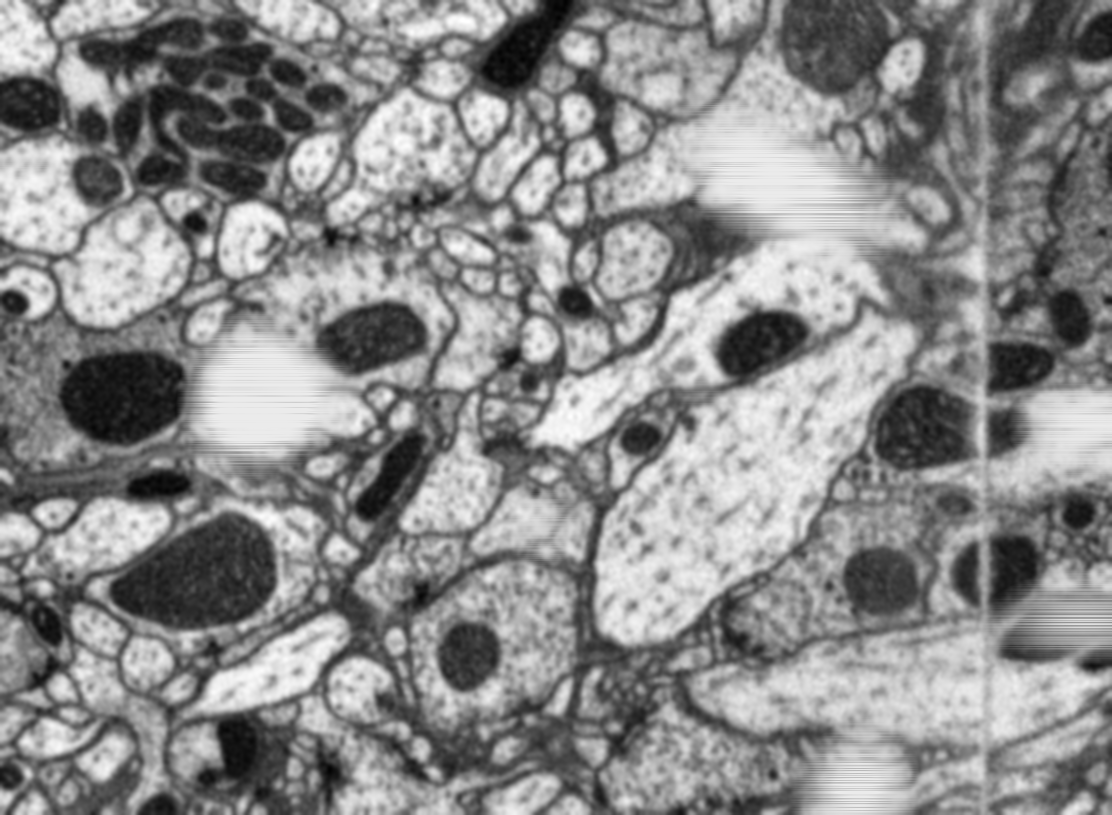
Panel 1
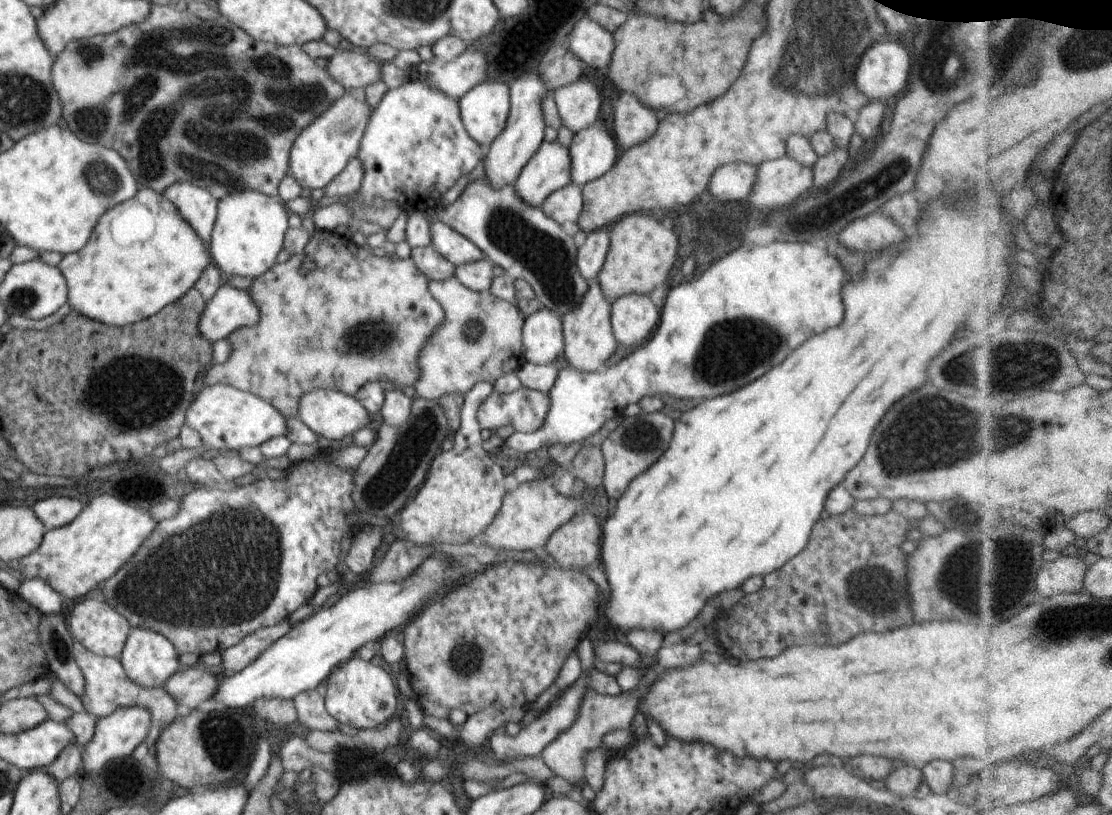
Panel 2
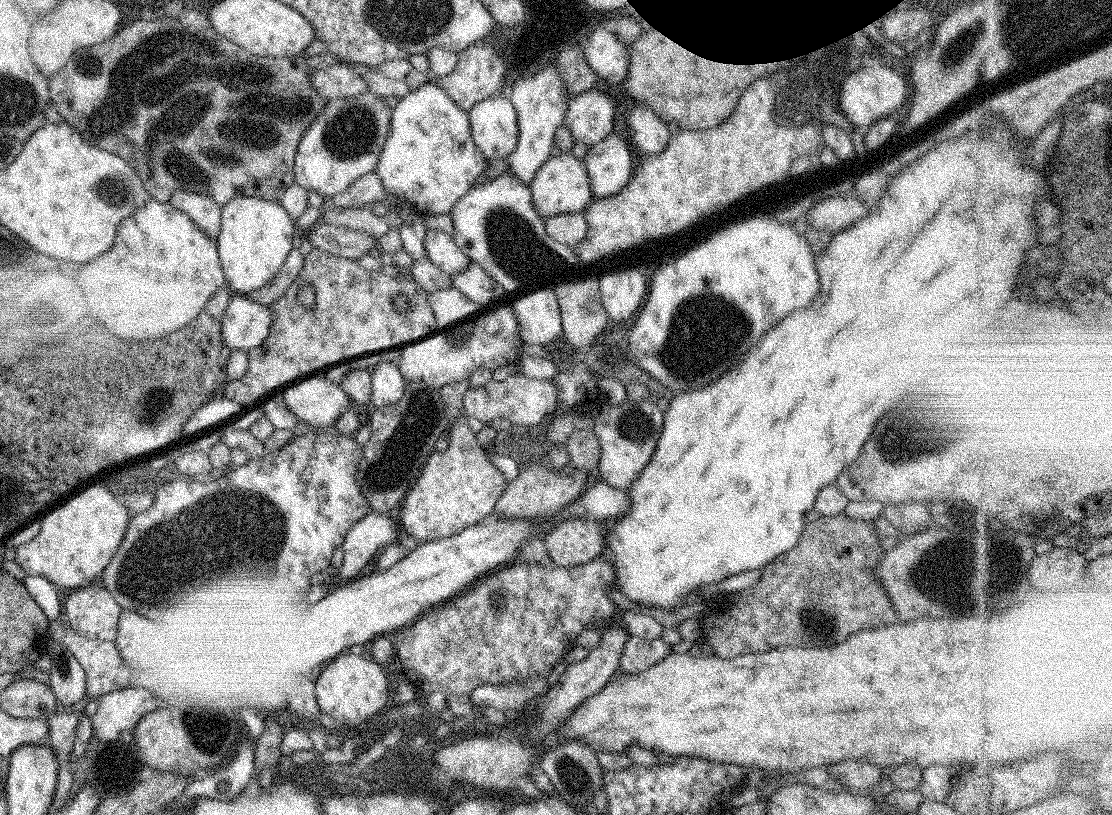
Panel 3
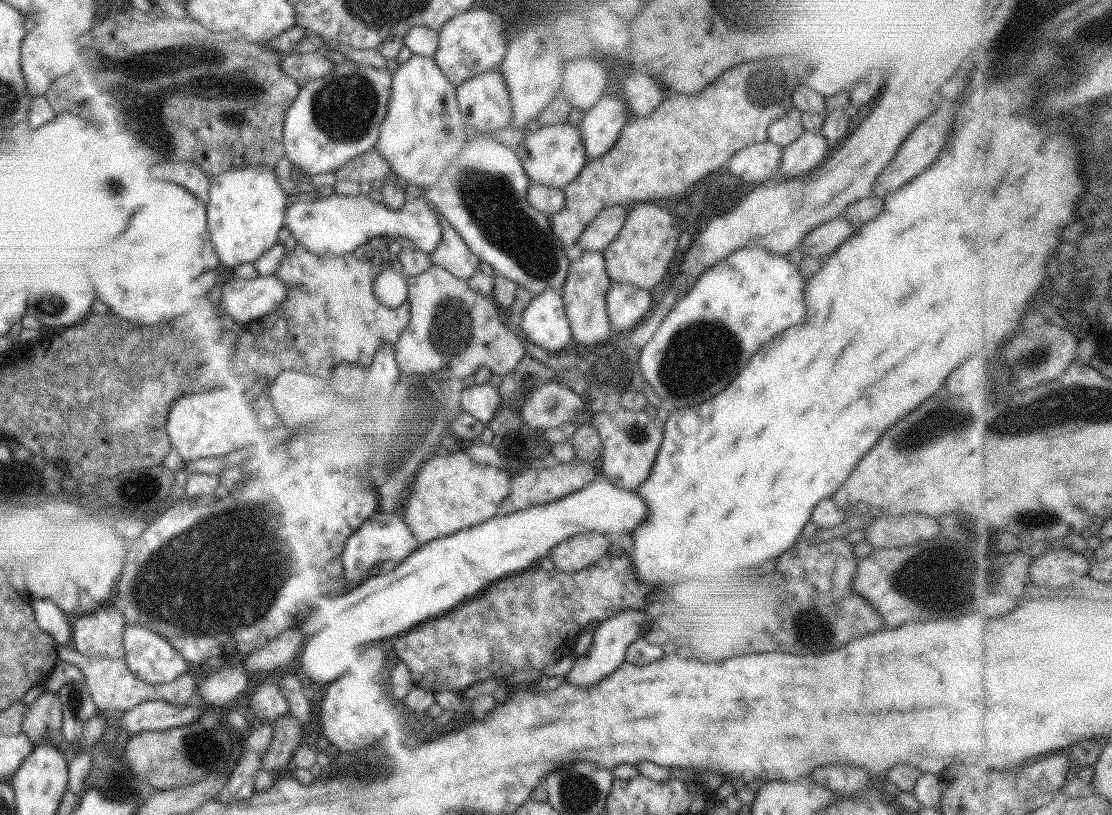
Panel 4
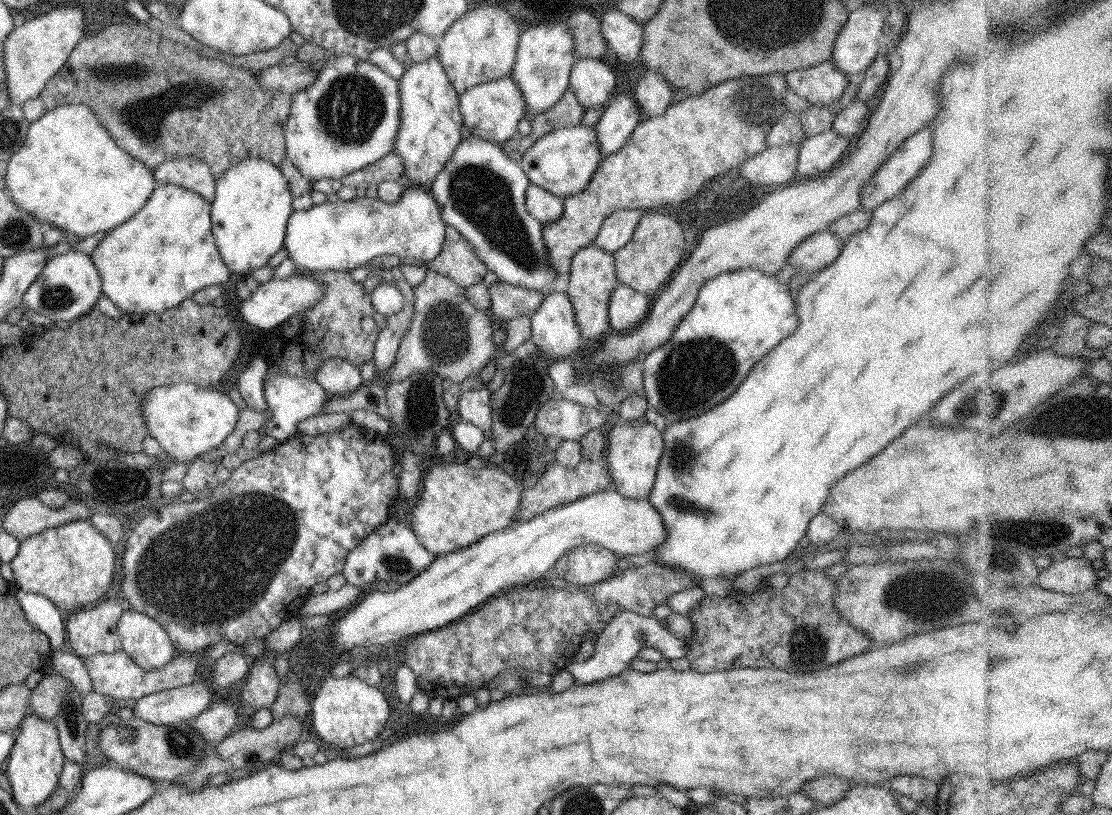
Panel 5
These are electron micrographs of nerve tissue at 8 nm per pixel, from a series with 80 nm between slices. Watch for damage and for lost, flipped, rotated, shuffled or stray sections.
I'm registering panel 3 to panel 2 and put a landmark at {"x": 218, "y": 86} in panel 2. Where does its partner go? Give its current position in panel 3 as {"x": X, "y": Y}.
{"x": 222, "y": 96}

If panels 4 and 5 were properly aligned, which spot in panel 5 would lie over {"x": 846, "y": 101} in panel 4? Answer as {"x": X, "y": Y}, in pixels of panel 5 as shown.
{"x": 850, "y": 109}

